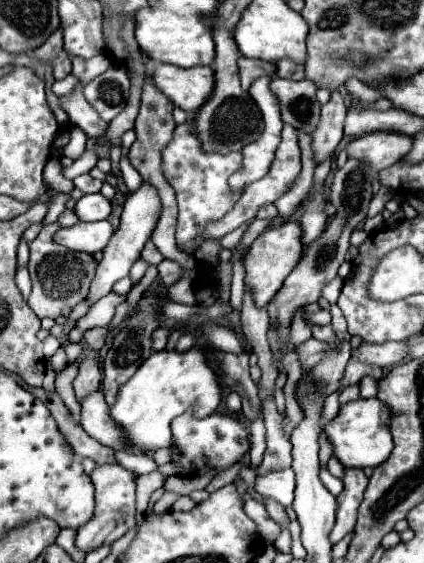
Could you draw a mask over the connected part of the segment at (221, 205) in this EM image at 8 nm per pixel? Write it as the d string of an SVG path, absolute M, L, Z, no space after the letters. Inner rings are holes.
M189 114L185 124L177 124L173 132L173 140L163 148L163 162L161 170L167 182L175 188L177 194L177 206L179 206L179 216L177 216L177 246L185 252L195 256L197 248L197 238L203 234L205 226L209 222L221 220L237 200L241 198L241 192L233 192L229 186L229 176L241 170L241 152L229 152L229 154L219 154L219 152L205 152L201 148L199 136L193 130L193 118L195 114Z

